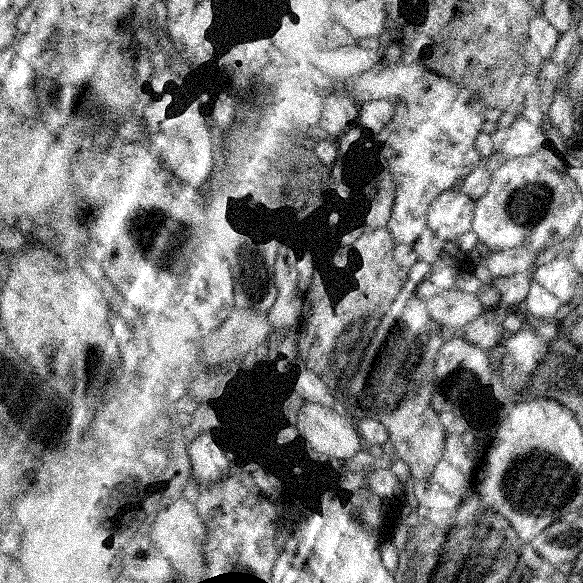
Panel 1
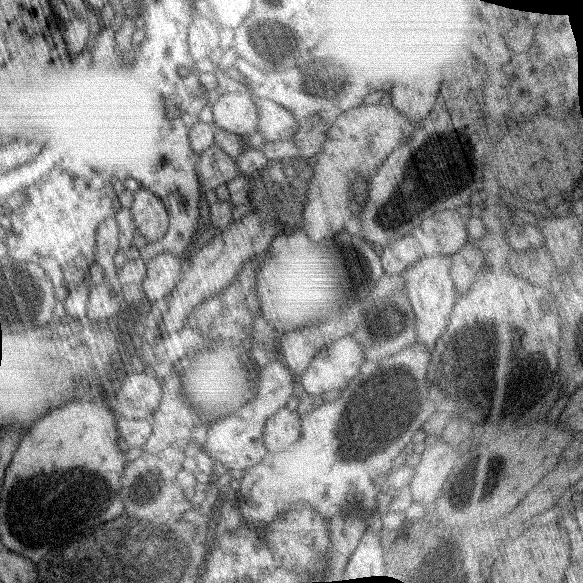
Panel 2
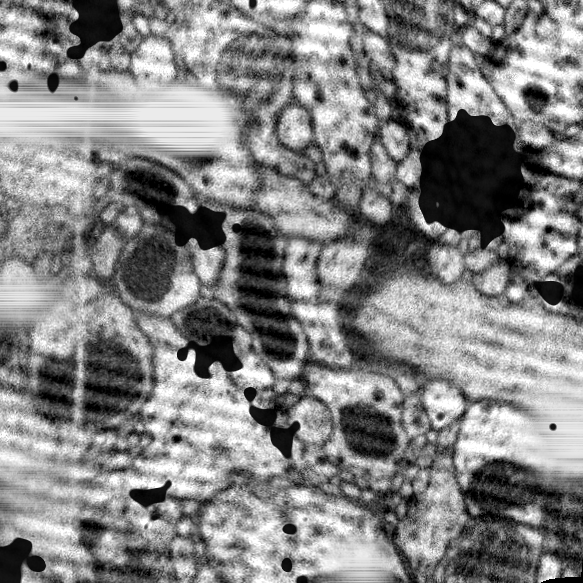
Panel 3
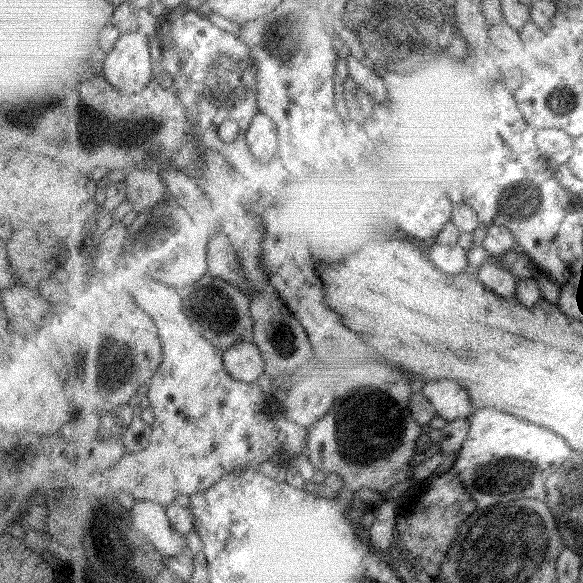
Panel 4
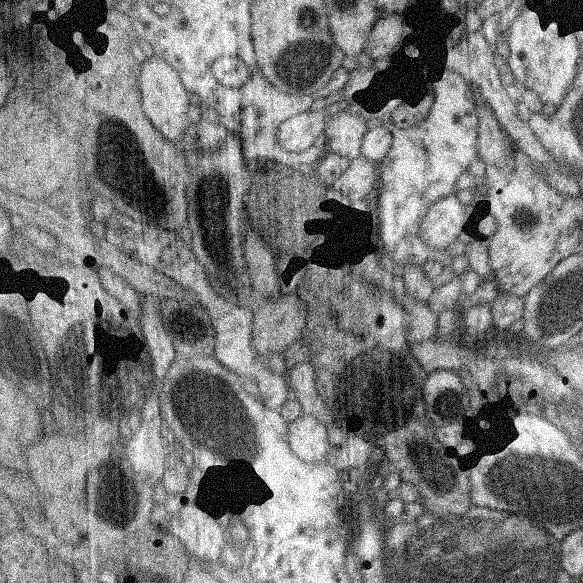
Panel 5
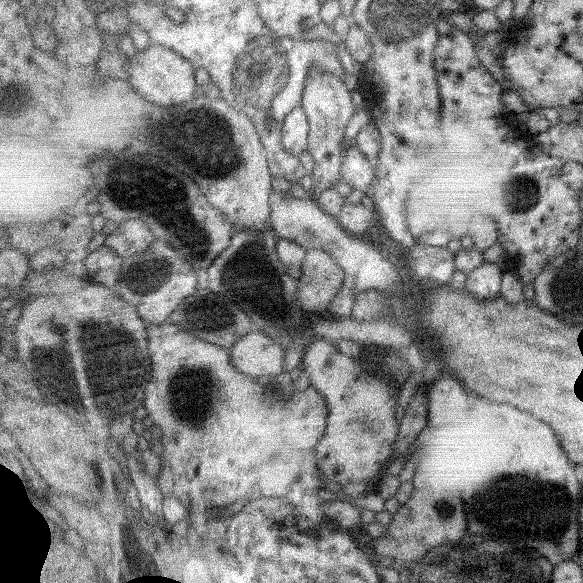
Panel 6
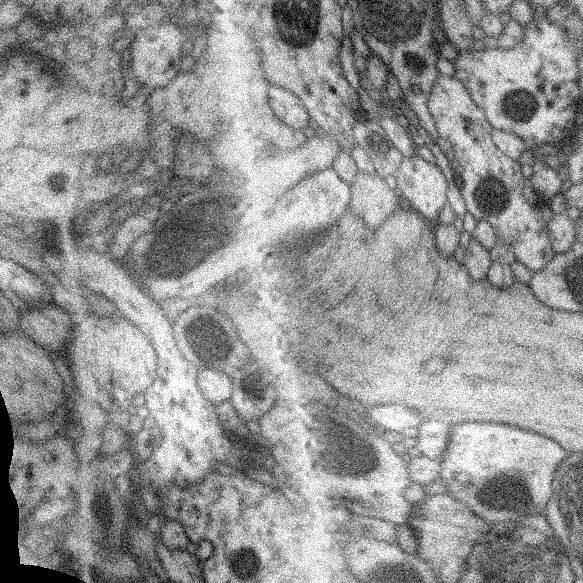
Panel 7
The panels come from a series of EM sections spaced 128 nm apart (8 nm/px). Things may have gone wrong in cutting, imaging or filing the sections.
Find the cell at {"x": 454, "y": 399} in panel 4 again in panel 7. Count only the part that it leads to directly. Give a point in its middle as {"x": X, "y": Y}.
{"x": 396, "y": 418}

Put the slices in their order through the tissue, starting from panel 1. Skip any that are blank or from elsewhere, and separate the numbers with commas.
1, 5, 2, 6, 3, 4, 7

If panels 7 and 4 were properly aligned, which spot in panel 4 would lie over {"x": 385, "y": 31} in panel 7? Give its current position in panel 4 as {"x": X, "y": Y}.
{"x": 396, "y": 55}

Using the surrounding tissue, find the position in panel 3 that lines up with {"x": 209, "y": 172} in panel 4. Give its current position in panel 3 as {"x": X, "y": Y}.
{"x": 229, "y": 173}

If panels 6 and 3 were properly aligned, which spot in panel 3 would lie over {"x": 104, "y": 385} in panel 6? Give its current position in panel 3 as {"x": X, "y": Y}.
{"x": 100, "y": 399}

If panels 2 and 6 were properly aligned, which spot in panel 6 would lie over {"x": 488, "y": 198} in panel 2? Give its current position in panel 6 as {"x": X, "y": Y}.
{"x": 85, "y": 218}

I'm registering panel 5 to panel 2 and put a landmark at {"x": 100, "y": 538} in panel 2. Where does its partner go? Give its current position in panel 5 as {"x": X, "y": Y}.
{"x": 497, "y": 523}

